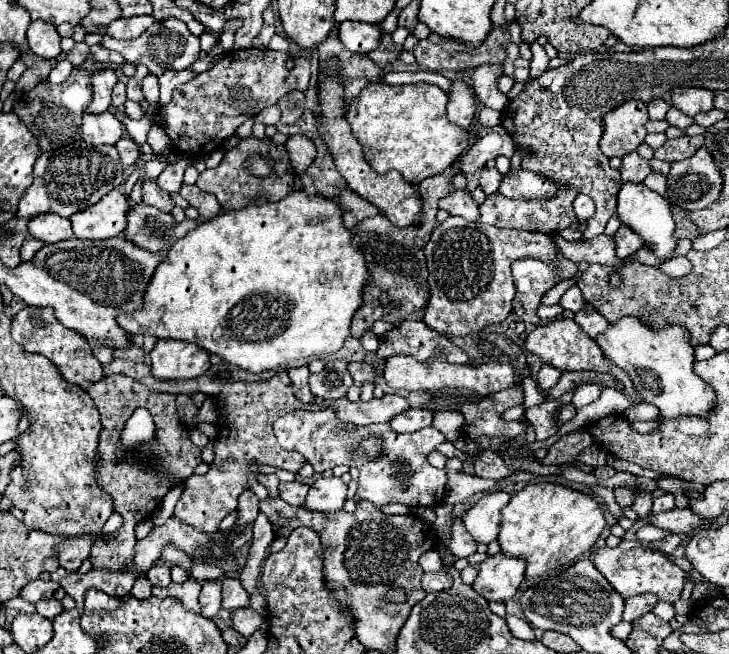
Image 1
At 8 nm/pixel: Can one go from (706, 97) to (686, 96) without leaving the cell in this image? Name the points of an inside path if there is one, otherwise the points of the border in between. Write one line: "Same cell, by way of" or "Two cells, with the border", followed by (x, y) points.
Same cell, by way of (697, 95)

